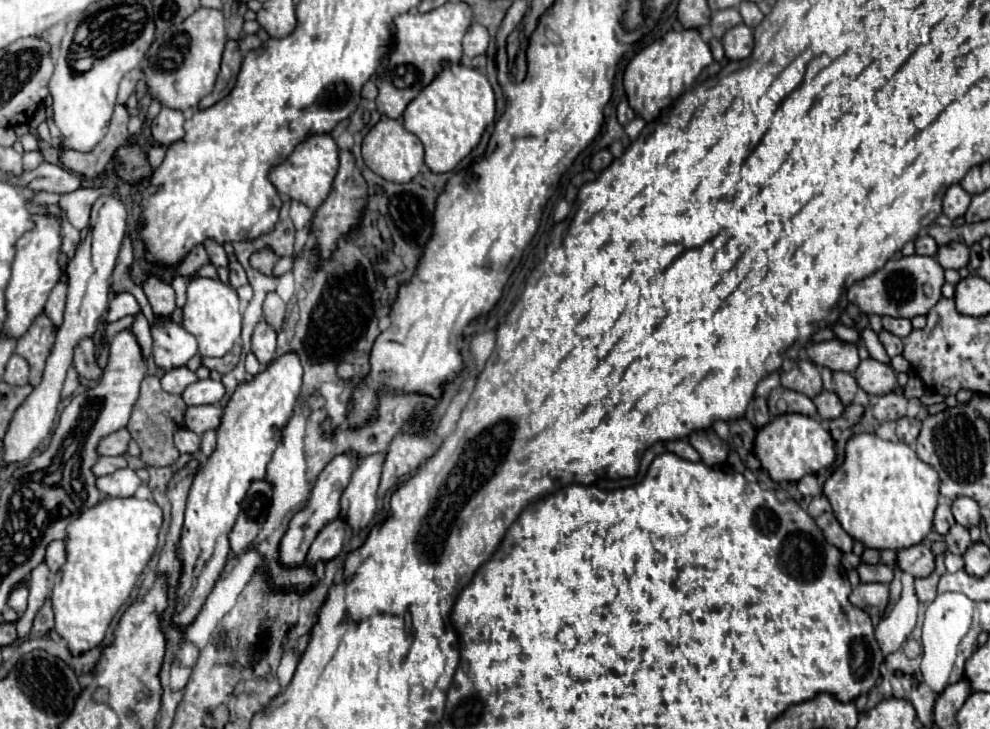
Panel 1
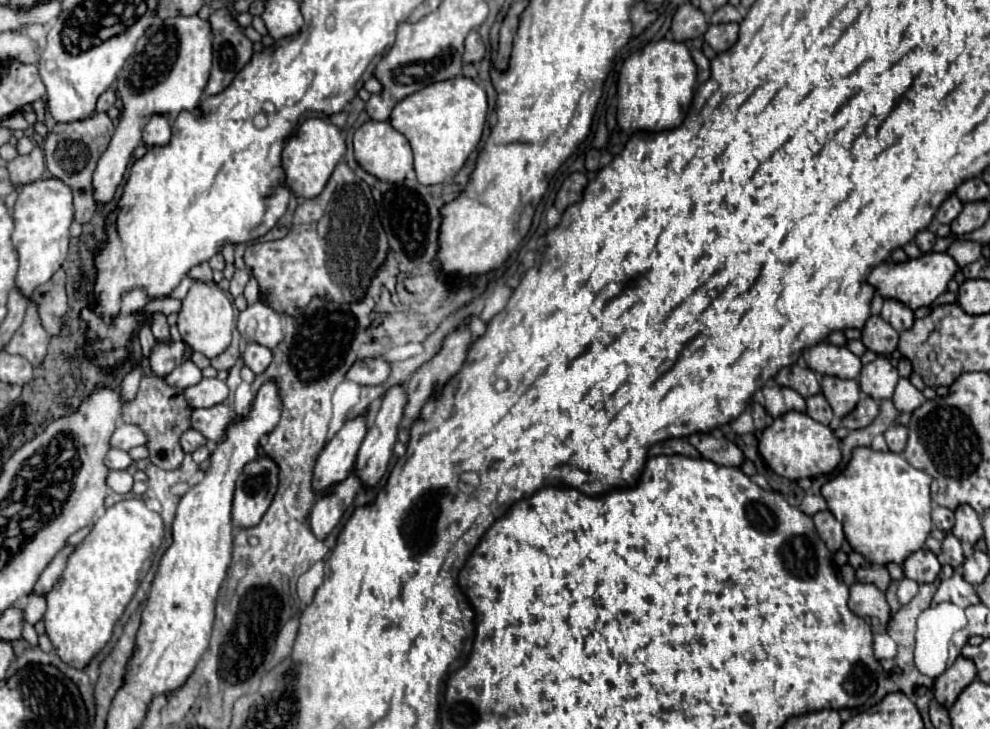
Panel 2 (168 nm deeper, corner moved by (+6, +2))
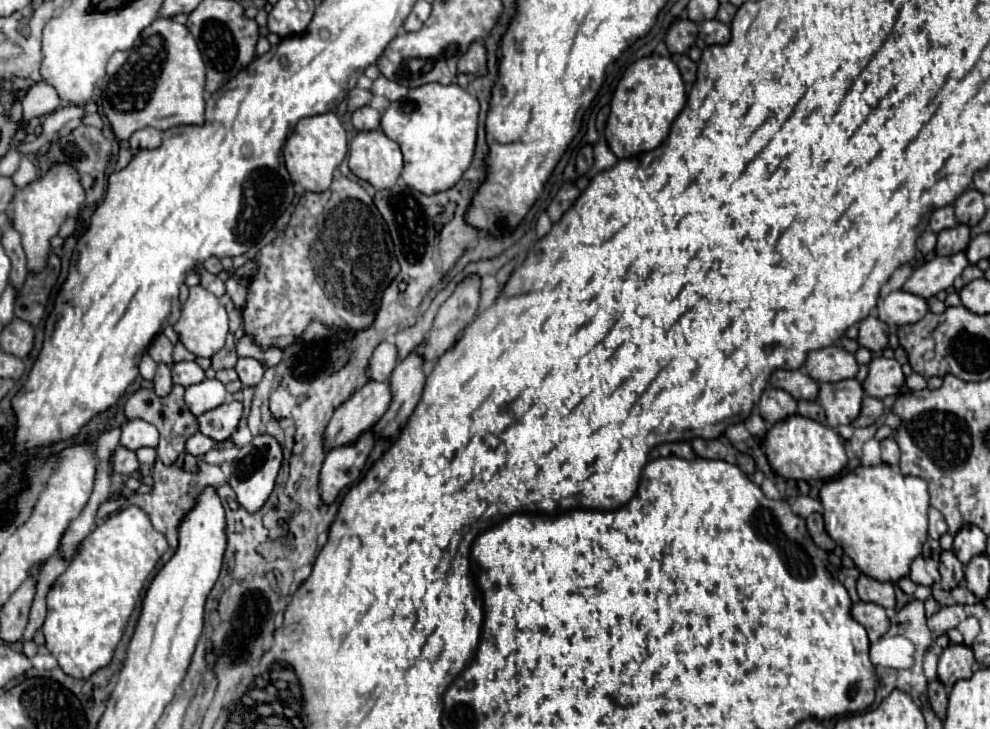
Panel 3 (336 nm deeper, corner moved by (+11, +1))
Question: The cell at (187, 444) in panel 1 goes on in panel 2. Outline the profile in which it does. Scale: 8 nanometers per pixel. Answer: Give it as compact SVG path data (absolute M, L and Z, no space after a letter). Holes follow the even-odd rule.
M196 429L184 431L184 435L182 435L182 449L186 453L192 453L192 451L196 451L202 445L206 445L206 437L202 437L202 433L198 433Z

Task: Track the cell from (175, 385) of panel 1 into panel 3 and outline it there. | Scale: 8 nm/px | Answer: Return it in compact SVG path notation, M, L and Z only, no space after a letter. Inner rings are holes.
M177 362L173 366L173 382L181 386L199 384L205 380L205 372L197 366L197 362Z

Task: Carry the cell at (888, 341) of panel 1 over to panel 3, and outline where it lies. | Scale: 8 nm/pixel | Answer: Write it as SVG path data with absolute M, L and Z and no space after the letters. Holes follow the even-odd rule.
M867 316L861 324L859 324L859 338L857 342L861 346L865 346L871 352L881 352L887 348L889 344L889 326L881 320L877 320L875 316Z

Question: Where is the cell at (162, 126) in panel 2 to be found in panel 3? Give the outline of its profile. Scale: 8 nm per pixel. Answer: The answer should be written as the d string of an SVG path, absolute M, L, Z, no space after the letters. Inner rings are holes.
M141 128L137 130L131 138L129 138L129 144L133 150L141 150L141 148L159 148L161 146L161 136L163 132L157 130L157 128Z

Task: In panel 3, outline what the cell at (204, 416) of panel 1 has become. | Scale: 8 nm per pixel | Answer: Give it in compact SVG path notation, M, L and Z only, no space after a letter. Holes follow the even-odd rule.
M237 400L221 404L221 406L205 412L201 416L197 416L199 432L213 438L215 442L223 442L237 428L241 412L243 412L243 404Z

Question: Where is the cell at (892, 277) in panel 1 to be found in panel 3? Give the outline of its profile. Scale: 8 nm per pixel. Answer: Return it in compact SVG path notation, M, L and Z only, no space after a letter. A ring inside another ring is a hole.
M963 252L951 256L935 256L933 260L927 260L913 270L913 274L903 284L903 290L921 298L931 298L947 290L967 264L969 260Z

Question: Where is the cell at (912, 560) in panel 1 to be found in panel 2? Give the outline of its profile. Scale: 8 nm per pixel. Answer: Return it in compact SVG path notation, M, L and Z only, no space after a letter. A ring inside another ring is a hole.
M920 549L904 561L902 569L904 575L916 583L932 583L940 573L940 563L932 551Z

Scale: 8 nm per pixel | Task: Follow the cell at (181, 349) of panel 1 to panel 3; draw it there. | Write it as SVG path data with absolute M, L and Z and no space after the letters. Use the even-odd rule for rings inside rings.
M157 364L157 372L155 372L155 378L153 378L153 384L155 384L155 392L159 396L165 396L169 394L173 382L171 382L171 368L167 364Z

